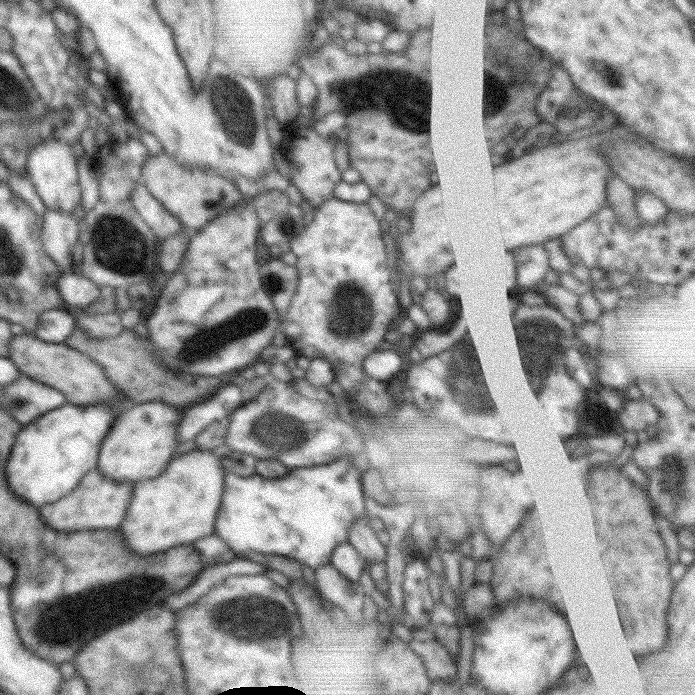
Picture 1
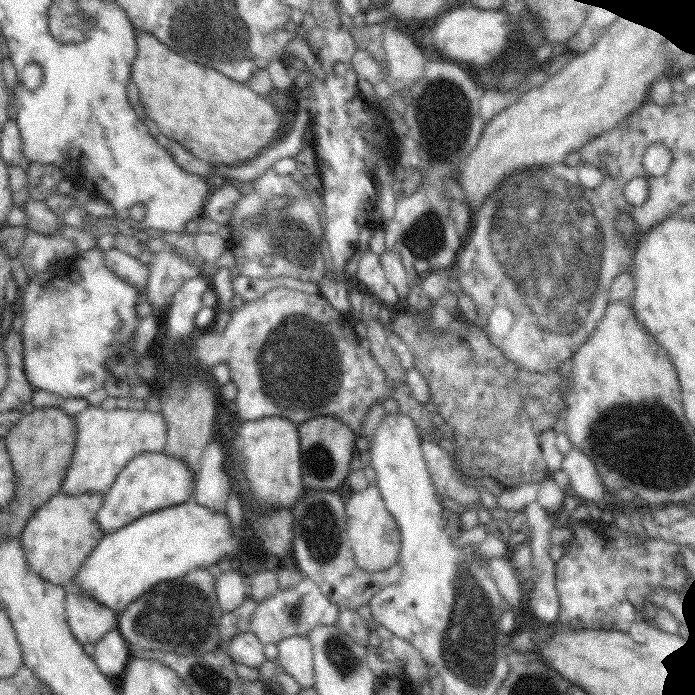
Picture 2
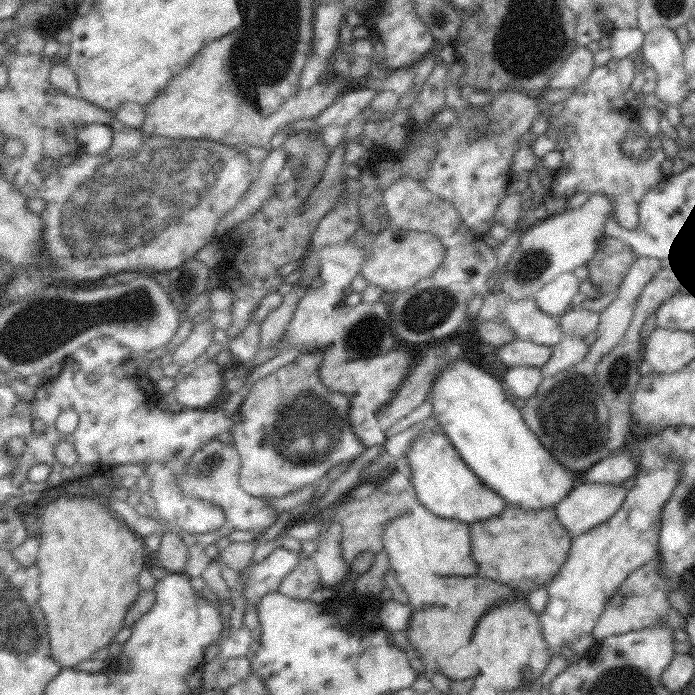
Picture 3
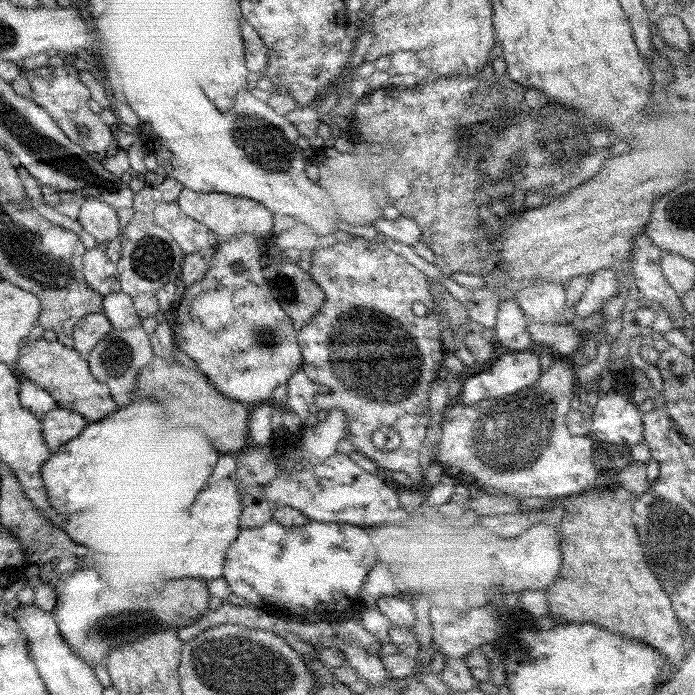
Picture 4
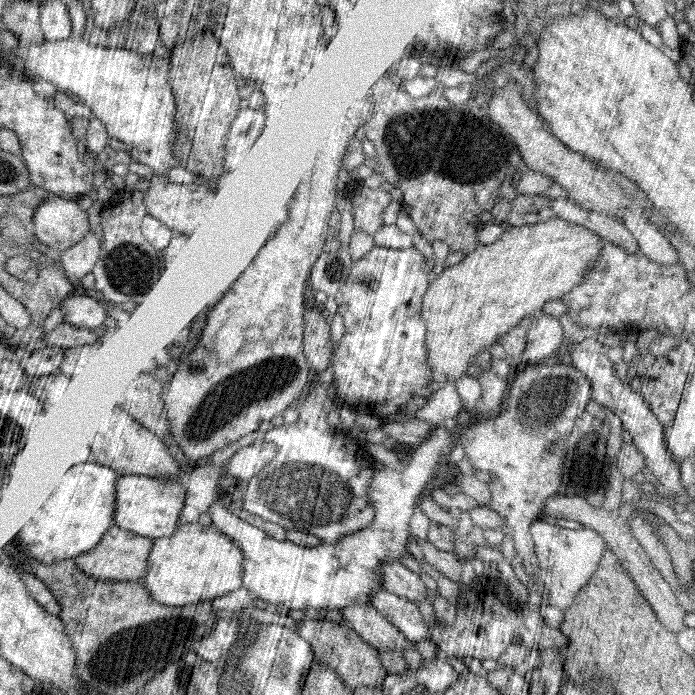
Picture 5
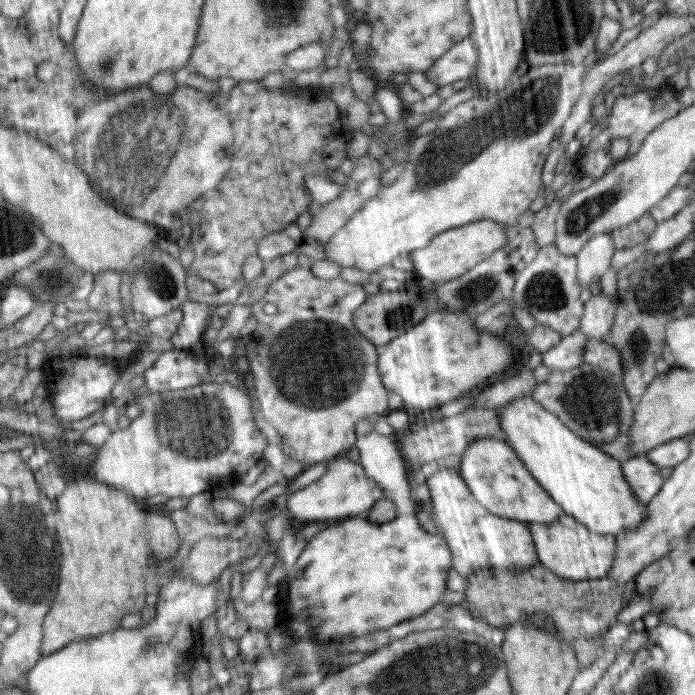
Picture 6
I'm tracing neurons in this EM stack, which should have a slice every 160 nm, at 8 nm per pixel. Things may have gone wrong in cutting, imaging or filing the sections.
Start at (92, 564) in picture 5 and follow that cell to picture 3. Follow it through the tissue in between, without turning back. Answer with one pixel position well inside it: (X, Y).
(522, 549)

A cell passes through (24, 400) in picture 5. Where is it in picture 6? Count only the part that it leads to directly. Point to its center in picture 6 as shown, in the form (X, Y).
(643, 479)

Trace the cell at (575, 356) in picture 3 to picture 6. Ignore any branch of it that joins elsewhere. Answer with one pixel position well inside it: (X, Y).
(597, 316)

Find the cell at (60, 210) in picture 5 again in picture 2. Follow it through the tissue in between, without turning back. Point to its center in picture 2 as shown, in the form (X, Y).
(295, 655)

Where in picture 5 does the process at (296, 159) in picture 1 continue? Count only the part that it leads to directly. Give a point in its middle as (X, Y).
(368, 205)

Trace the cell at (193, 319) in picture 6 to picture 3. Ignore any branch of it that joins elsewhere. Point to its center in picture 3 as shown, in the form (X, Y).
(198, 391)

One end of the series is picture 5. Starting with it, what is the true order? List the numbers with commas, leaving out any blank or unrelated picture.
5, 1, 4, 6, 2, 3

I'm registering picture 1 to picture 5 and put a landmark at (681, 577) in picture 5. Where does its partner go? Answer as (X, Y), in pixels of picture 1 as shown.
(677, 516)

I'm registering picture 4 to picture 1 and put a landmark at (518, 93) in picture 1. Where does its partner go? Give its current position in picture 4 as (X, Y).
(505, 134)

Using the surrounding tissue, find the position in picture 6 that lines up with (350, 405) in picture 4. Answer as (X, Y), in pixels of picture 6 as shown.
(341, 403)

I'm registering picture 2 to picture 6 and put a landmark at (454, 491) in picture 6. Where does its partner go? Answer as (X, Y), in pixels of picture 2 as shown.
(139, 447)

